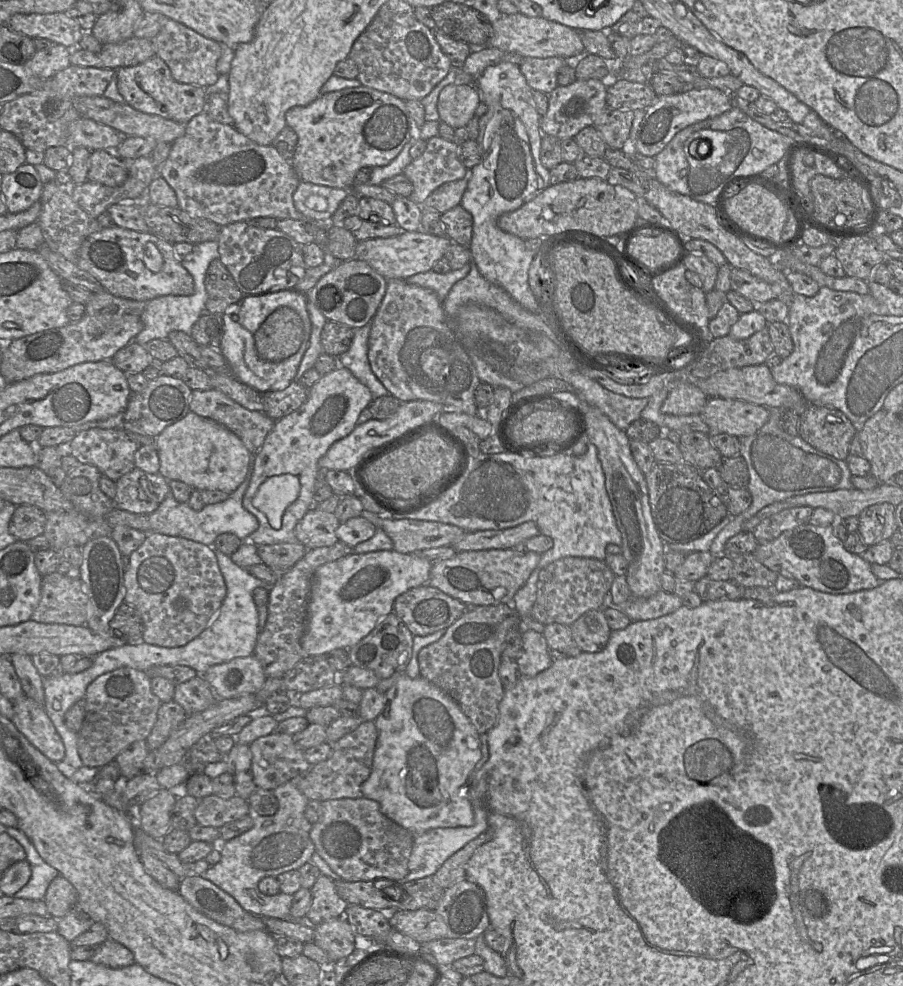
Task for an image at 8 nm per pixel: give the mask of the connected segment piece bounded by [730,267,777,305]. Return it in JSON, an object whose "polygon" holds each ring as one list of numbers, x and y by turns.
{"polygon":[[733,267,730,274,731,290,746,297,755,304,777,299,770,284,755,277,746,270]]}

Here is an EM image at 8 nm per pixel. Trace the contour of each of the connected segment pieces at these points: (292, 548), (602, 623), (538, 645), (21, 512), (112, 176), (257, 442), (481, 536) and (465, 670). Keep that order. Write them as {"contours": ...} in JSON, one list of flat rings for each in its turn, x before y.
{"contours":[[[300,542,258,545,258,555,263,563,278,573,285,572,299,561,307,548]],[[589,610,572,625,573,639,583,652,600,652,610,638,611,629,602,610]],[[523,631,522,643,522,655,516,661,520,676,534,677,551,666,554,659,542,633]],[[22,504,15,508,9,523,9,532,17,540,27,542,44,533,46,513,33,505]],[[94,150,91,152,88,180,116,187,123,184,127,177,127,168,114,151]],[[215,388,192,390,189,409,232,431,253,455,259,451,275,424,264,412,248,410]],[[533,521,502,530,481,530,465,533,451,546,458,552,491,549,513,549,517,544,540,534]],[[513,604,477,606,473,610,465,612,449,626,438,641,425,646,418,653,420,676,449,695,459,705,479,734,489,732,498,720,500,703,505,694,499,676,501,654,507,635,515,629,522,631,522,619]]]}

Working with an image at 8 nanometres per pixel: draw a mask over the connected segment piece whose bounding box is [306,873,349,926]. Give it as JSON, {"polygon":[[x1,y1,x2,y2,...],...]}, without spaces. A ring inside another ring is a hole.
{"polygon":[[321,873,311,888,311,894,312,904,306,915,311,926,345,915,349,904,338,895,335,882,328,876]]}

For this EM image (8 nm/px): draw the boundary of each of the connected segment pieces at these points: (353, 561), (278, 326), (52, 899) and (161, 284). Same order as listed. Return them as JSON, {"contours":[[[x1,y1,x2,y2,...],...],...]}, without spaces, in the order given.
{"contours":[[[392,549,351,553,320,566,312,581,306,631,301,640,306,655,322,656,335,649,349,649,356,645,374,629,381,616,393,612,394,601,399,595,428,583,432,565,431,561,419,554,405,554]],[[240,303,230,305,222,314,224,335,220,344,220,352,231,367,234,377,260,393,286,388,295,378,301,360,309,346,309,340,303,337,303,322,300,315,292,308,281,306,272,312,252,334,238,322]],[[58,875,50,882,43,899,48,916,56,920,64,917,70,910,77,907,77,898,77,892,72,884]],[[114,226,101,228,83,242,77,265,96,278,105,291,116,297,135,301,150,301,160,296,190,296,195,284,183,267,174,245,146,232]]]}

